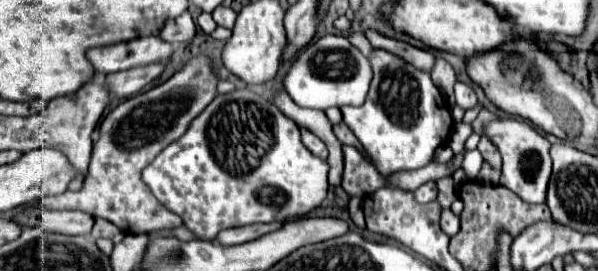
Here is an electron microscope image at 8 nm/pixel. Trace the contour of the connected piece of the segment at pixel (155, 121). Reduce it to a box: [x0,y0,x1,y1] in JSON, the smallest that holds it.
[55,54,219,234]

